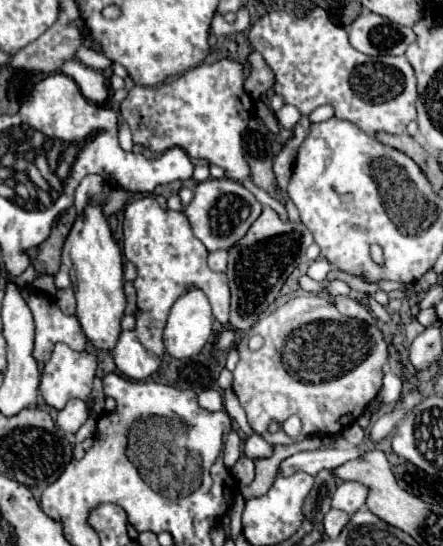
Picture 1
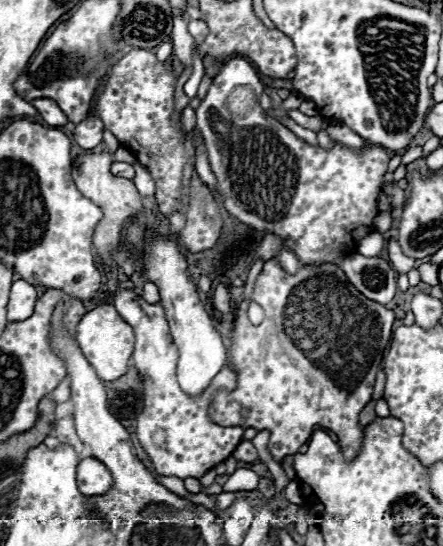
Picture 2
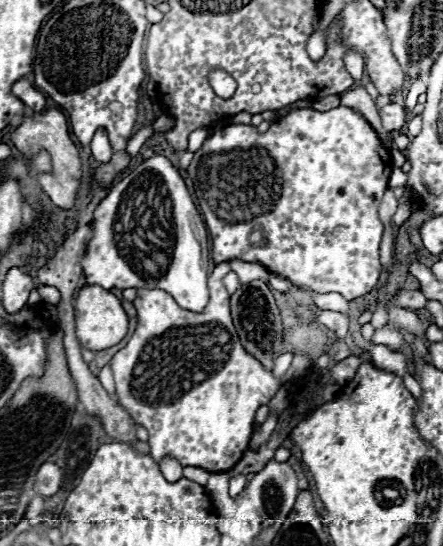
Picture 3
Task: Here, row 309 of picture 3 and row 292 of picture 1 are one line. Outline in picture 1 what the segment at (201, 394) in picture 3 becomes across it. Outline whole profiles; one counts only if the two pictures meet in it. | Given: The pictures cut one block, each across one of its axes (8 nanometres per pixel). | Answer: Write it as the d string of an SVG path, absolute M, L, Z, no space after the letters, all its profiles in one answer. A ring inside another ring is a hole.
M152 196L138 198L124 210L124 258L136 266L138 276L134 280L134 288L140 312L136 316L136 330L122 332L112 354L116 368L124 376L132 380L146 380L158 370L164 356L162 330L168 310L188 286L200 286L212 304L214 318L222 324L228 324L228 278L226 274L212 272L208 268L208 250L204 250L204 244L192 234L184 212L166 212Z

